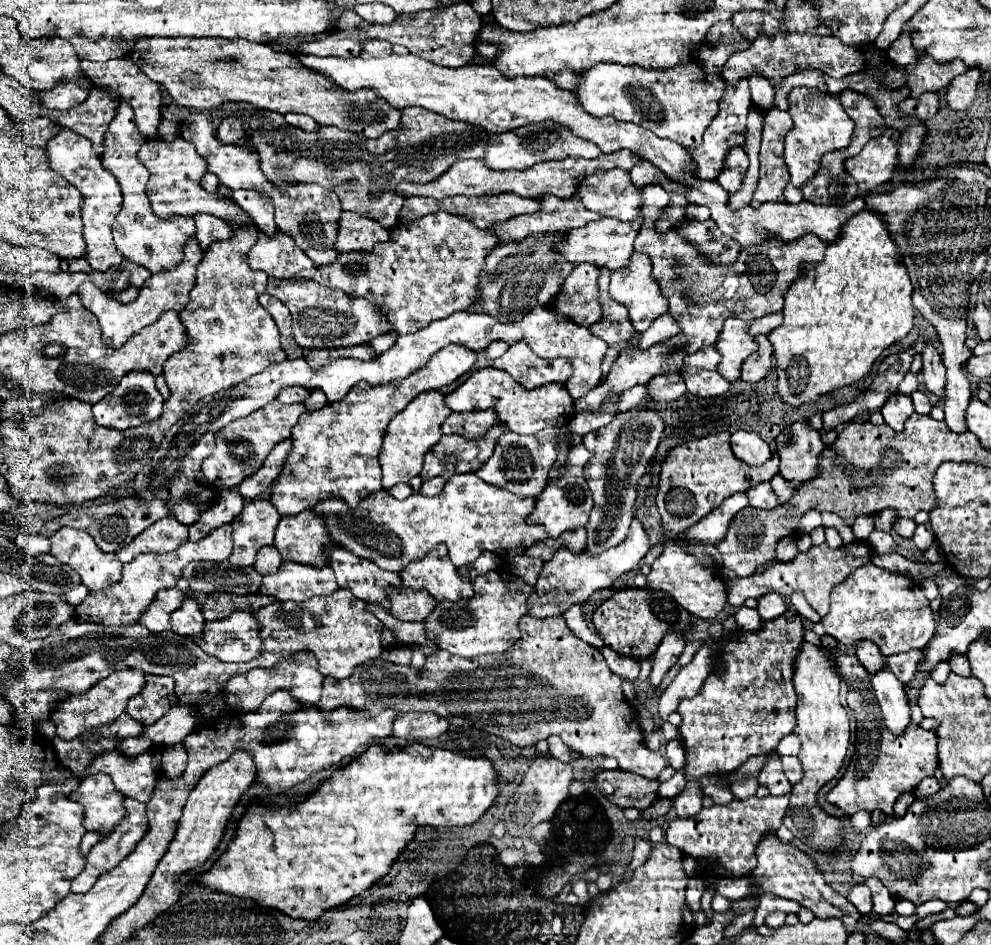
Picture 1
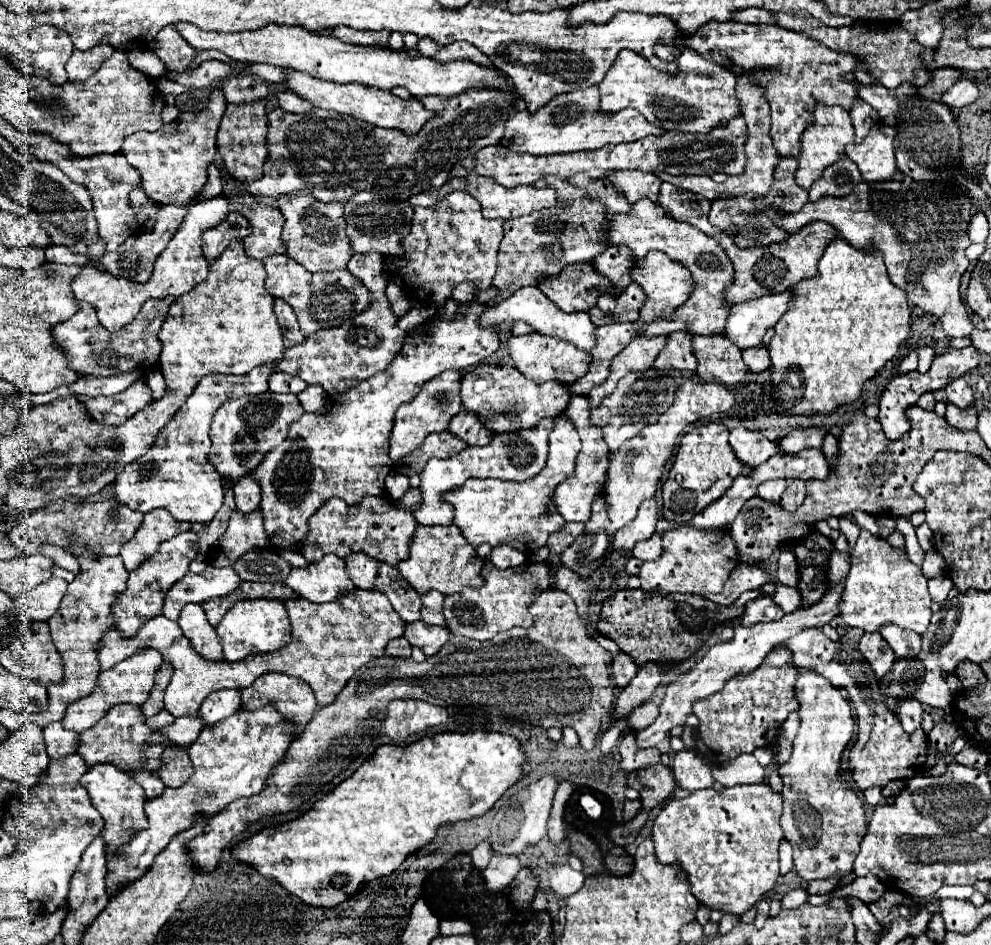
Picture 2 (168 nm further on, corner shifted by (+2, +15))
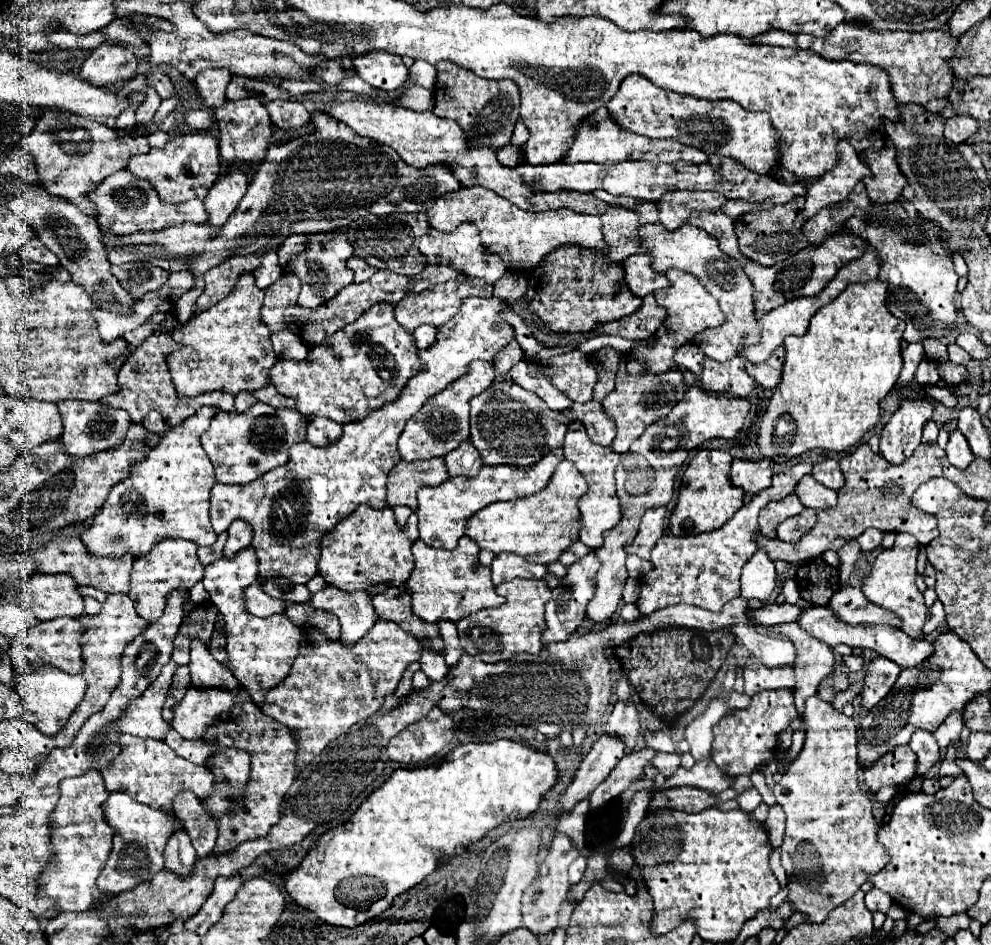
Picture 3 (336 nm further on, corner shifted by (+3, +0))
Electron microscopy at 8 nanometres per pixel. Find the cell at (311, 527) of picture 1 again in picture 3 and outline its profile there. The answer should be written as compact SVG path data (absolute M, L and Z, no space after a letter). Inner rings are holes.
M363 504L321 540L319 574L329 584L341 588L343 592L367 590L369 586L387 582L401 586L409 578L411 570L413 570L411 540L397 526L393 510L389 506L377 510Z

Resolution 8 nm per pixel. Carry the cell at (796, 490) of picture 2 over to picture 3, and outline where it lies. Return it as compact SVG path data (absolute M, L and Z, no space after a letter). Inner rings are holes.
M805 508L801 514L785 520L777 528L777 538L793 544L793 542L801 540L801 536L805 536L805 532L809 532L809 528L813 528L813 524L817 524L817 514L815 514L815 510Z

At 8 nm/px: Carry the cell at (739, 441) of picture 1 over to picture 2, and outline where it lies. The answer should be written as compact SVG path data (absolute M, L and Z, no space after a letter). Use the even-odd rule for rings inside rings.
M744 427L730 429L730 445L736 457L750 467L758 467L778 453L778 445L774 441L766 439L760 431L750 431Z

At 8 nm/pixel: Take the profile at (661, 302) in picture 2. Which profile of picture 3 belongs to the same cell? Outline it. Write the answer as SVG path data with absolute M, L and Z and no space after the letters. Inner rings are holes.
M669 270L667 278L669 278L671 286L655 292L657 304L661 304L667 310L667 314L669 314L665 324L653 336L655 346L639 346L639 348L631 350L631 354L641 364L645 364L649 372L655 372L655 374L661 374L661 372L673 368L671 366L673 364L673 354L675 354L675 350L679 346L691 342L705 328L713 328L713 326L725 322L725 314L717 306L717 300L705 290L705 286L693 274L683 272L683 270Z

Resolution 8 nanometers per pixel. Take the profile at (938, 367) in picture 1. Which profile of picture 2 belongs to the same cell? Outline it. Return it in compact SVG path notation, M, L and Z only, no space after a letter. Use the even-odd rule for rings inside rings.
M958 377L958 379L954 379L950 385L946 385L946 387L944 387L944 393L946 393L948 401L954 403L954 405L958 405L958 407L968 407L968 405L974 401L972 389L970 389L970 385L964 381L964 377Z

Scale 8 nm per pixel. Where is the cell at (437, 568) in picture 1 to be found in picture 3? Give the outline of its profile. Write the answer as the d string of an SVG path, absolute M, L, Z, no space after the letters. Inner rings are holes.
M467 536L459 540L459 546L455 550L437 550L417 540L413 544L413 556L415 568L405 586L413 598L413 612L421 620L457 622L483 608L497 608L505 602L505 598L495 592L495 586L491 582L491 570L479 564L477 544L473 544L473 540L469 540Z

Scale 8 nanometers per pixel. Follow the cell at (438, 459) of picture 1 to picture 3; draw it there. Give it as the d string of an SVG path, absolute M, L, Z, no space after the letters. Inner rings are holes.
M443 458L439 460L419 460L413 464L399 462L387 480L387 504L407 506L417 512L417 490L421 486L435 486L447 480L447 468Z

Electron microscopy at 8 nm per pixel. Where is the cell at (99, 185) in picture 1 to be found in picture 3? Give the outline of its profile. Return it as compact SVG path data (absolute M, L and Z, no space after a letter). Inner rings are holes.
M119 170L115 174L111 174L107 180L103 180L103 184L97 186L97 190L93 194L89 194L89 198L97 204L99 226L103 230L115 232L117 236L127 236L133 232L155 232L155 230L163 230L167 226L183 224L183 222L203 224L209 218L205 212L203 200L199 200L199 198L187 200L185 204L161 204L161 200L157 200L157 192L153 192L153 186L149 182L133 176L133 172L129 172L129 170Z

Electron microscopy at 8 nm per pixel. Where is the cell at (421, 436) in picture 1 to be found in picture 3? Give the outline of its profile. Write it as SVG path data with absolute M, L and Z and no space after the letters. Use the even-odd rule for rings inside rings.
M477 360L471 364L469 372L461 376L461 380L455 380L445 388L445 392L439 392L433 396L421 412L417 412L405 426L401 438L399 438L399 456L405 462L415 460L431 460L431 458L443 458L445 454L453 452L461 442L469 438L469 400L483 390L491 386L495 380L495 368L493 364L485 364L483 360Z

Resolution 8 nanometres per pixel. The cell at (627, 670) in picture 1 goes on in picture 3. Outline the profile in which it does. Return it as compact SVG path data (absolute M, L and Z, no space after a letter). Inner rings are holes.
M617 702L613 712L609 714L603 732L605 734L619 734L625 740L625 754L635 752L637 748L637 736L639 736L639 714L635 704L629 702Z

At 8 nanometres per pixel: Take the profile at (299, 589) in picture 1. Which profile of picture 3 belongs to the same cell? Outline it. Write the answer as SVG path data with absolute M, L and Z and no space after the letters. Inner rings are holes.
M327 586L309 600L311 606L333 612L341 622L341 644L353 646L379 620L367 592L341 592Z

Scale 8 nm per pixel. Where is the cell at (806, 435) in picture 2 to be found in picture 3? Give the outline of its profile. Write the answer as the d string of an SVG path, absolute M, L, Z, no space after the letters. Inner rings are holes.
M799 462L789 470L773 476L771 488L753 494L749 504L737 510L737 514L731 520L727 520L721 528L713 532L705 532L699 536L671 536L671 534L661 536L657 540L657 546L651 552L653 570L647 572L639 582L641 594L639 594L637 606L641 614L651 614L665 606L681 604L681 602L693 604L711 612L721 612L721 608L729 600L741 596L741 588L739 588L741 568L757 552L759 510L765 508L765 504L769 502L777 502L777 500L783 500L785 496L791 496L801 476L809 474L811 468L813 466L807 462Z

